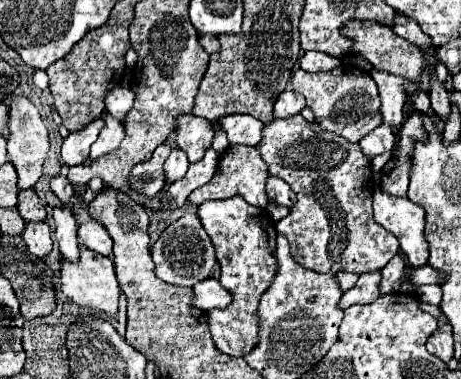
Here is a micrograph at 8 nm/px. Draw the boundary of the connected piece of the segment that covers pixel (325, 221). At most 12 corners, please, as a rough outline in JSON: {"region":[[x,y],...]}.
{"region":[[303,115],[255,149],[297,193],[275,229],[299,265],[381,271],[371,161]]}

